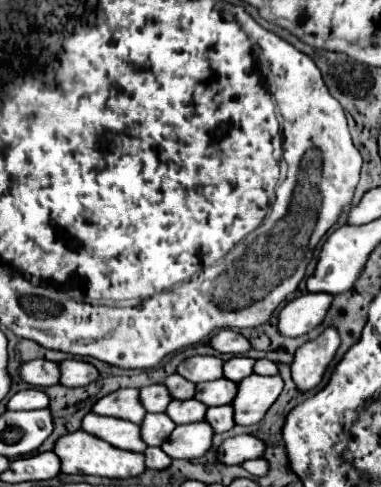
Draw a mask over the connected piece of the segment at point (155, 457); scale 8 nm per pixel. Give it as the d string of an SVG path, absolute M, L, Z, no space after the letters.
M147 447L145 461L149 469L165 469L171 465L171 457L161 447Z

